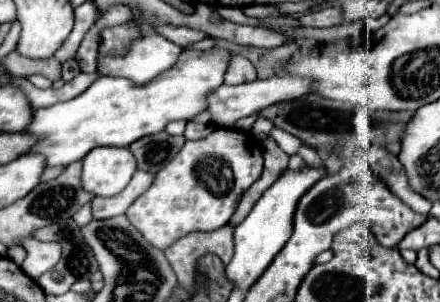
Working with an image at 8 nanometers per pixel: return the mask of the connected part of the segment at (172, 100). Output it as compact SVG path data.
M221 48L207 52L183 50L175 66L143 86L137 86L127 78L101 76L77 98L33 110L25 134L37 134L41 142L27 154L45 154L47 168L69 166L83 160L85 154L97 146L129 146L137 138L161 132L167 122L191 120L205 110L205 96L223 84L227 62L229 52Z

